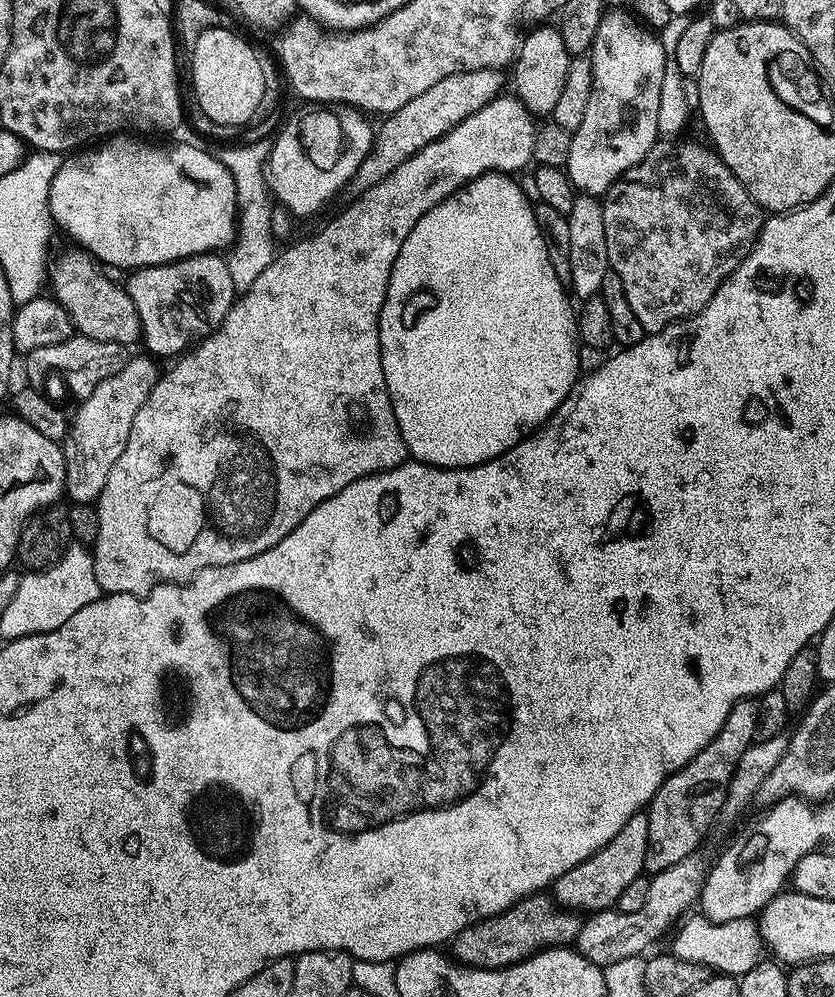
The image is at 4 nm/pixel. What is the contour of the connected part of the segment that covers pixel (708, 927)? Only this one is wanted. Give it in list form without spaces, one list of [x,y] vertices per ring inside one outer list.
[[[703,914],[695,915],[689,915],[679,925],[680,933],[672,940],[671,955],[686,962],[705,964],[717,973],[733,978],[746,975],[752,967],[761,963],[760,951],[765,951],[766,944],[762,939],[760,925],[755,919],[731,920],[725,924],[717,924]]]

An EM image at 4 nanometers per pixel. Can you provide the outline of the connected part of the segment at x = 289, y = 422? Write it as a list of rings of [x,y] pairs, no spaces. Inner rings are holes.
[[[500,94],[495,100],[489,101],[484,108],[454,125],[444,136],[431,141],[412,157],[406,158],[388,177],[361,191],[356,196],[357,200],[345,212],[338,213],[321,232],[290,245],[281,256],[280,253],[273,255],[270,266],[266,266],[266,270],[262,270],[262,274],[255,280],[254,286],[248,288],[233,303],[220,327],[203,337],[191,350],[185,351],[173,363],[177,364],[169,372],[167,369],[150,390],[149,397],[134,417],[129,441],[117,461],[120,468],[124,468],[128,476],[136,476],[136,480],[148,480],[148,476],[160,476],[160,472],[164,472],[164,476],[168,476],[168,488],[172,488],[172,476],[180,476],[184,484],[180,484],[180,492],[176,492],[176,496],[180,496],[180,500],[200,500],[200,504],[204,504],[204,556],[200,556],[200,540],[196,540],[196,573],[204,569],[204,560],[225,560],[228,564],[236,564],[239,560],[253,560],[258,554],[278,546],[278,542],[282,542],[286,534],[294,531],[302,518],[310,514],[310,510],[326,502],[326,498],[338,494],[338,490],[350,486],[350,482],[360,476],[371,476],[385,468],[396,468],[409,459],[402,430],[398,430],[398,422],[394,418],[392,401],[388,399],[388,387],[382,370],[384,358],[380,342],[380,322],[390,282],[390,270],[394,266],[394,258],[398,258],[398,250],[402,250],[402,242],[406,242],[418,218],[425,216],[447,196],[451,196],[469,180],[484,172],[504,171],[516,174],[524,170],[519,168],[533,163],[537,121],[515,95],[506,95]],[[208,500],[220,500],[220,504],[212,504],[212,508],[224,508],[224,512],[212,512],[212,516],[208,516]]]

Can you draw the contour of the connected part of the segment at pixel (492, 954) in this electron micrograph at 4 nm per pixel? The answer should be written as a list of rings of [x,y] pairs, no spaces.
[[[544,894],[525,896],[523,900],[517,900],[505,912],[499,912],[496,916],[490,916],[487,920],[478,920],[475,924],[463,928],[450,941],[451,959],[465,968],[509,968],[511,964],[521,964],[523,960],[529,960],[531,956],[536,956],[548,948],[571,945],[580,929],[581,917],[563,910],[553,899],[545,896]]]

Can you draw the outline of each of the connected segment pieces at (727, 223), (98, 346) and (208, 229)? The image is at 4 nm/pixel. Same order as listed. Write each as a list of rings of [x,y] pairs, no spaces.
[[[657,139],[646,158],[615,180],[602,197],[608,267],[622,278],[626,302],[648,334],[699,314],[718,286],[751,254],[766,219],[764,209],[750,198],[746,186],[734,178],[715,148],[682,139]]]
[[[73,334],[66,342],[58,342],[54,346],[42,346],[38,350],[30,350],[26,353],[28,360],[24,364],[24,376],[29,385],[39,385],[40,372],[60,372],[64,384],[77,396],[77,401],[90,398],[94,388],[104,379],[108,379],[130,359],[130,352],[127,347],[118,342],[98,342],[89,336]]]
[[[113,134],[103,141],[101,148],[92,148],[89,152],[77,151],[65,159],[61,168],[54,174],[49,186],[49,210],[52,219],[61,228],[64,227],[83,251],[91,254],[101,265],[113,264],[123,270],[149,268],[152,264],[169,264],[186,256],[196,256],[199,252],[224,250],[236,239],[238,209],[236,207],[236,187],[232,175],[226,166],[222,166],[219,155],[207,152],[204,148],[195,148],[192,144],[176,144],[171,148],[168,144],[147,144],[147,139],[137,138],[132,134]]]

